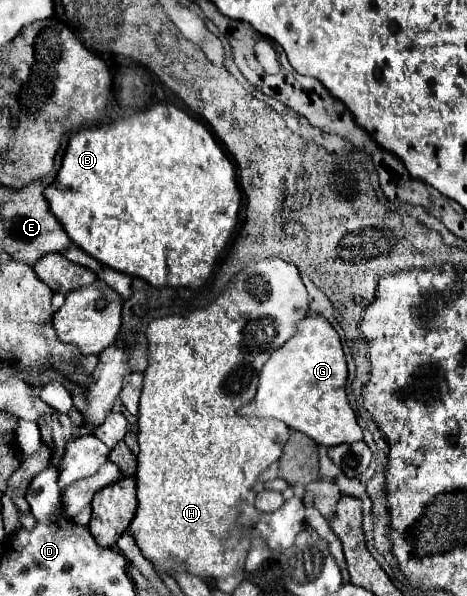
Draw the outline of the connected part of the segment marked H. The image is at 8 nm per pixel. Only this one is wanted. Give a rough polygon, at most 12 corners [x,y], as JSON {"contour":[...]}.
{"contour":[[249,262],[147,328],[137,514],[199,578],[289,548],[257,514],[289,428],[241,416],[307,316],[297,266]]}

